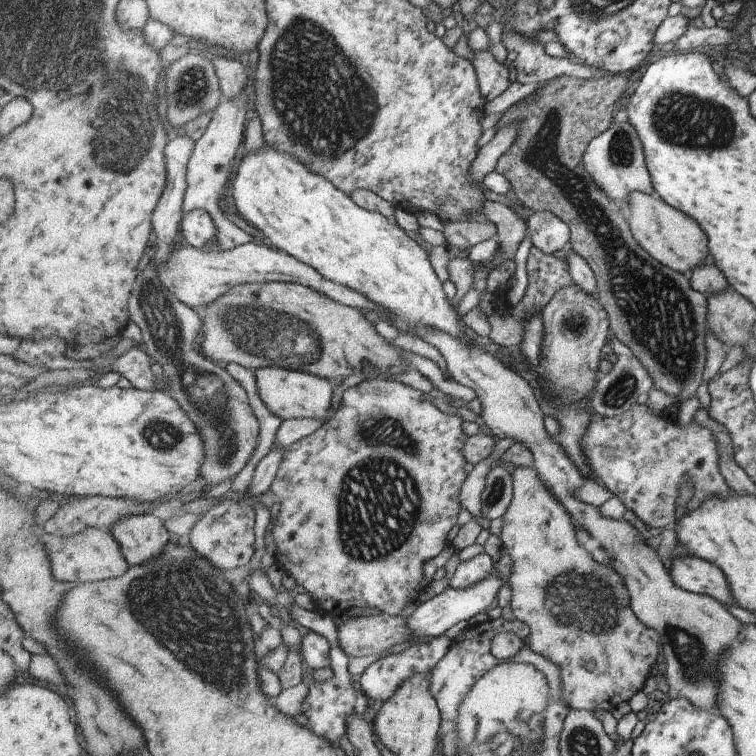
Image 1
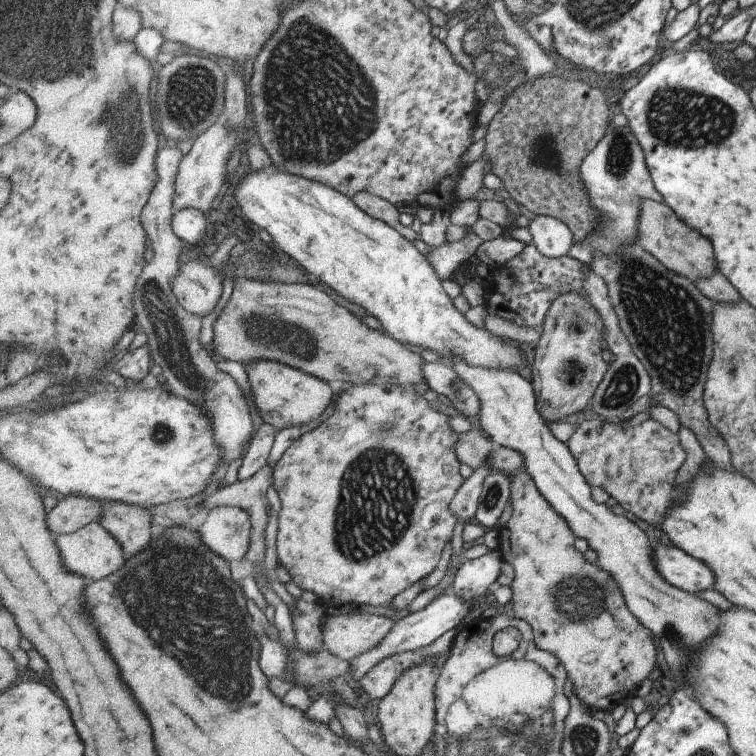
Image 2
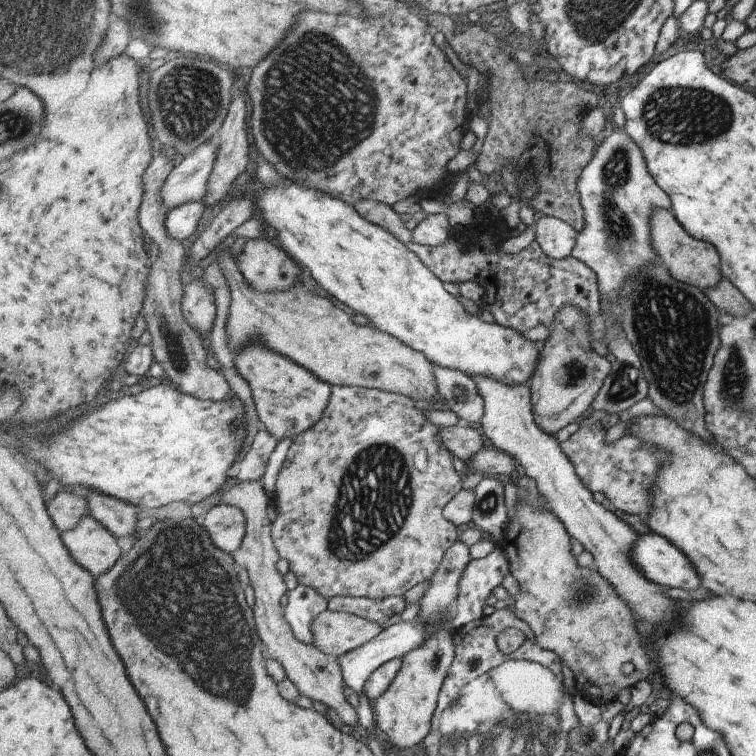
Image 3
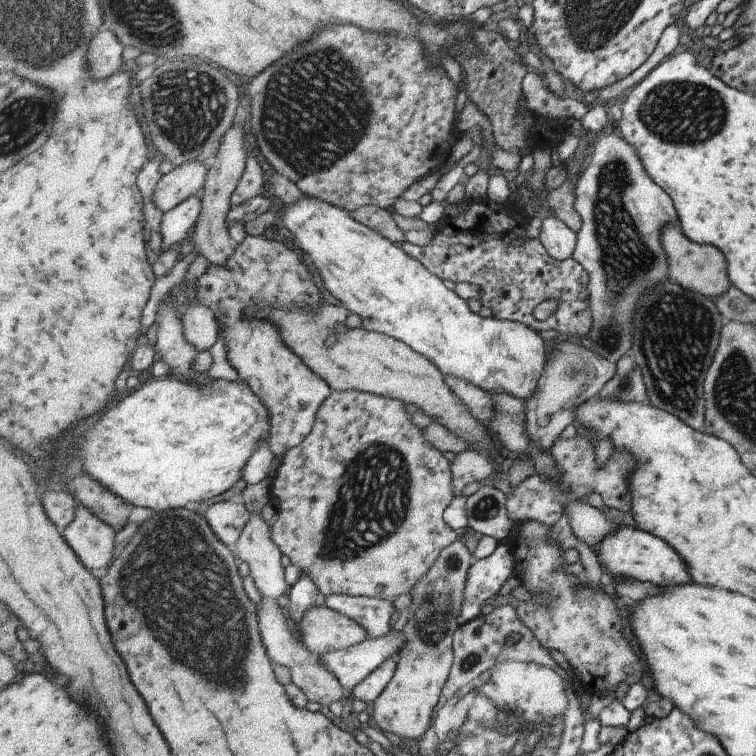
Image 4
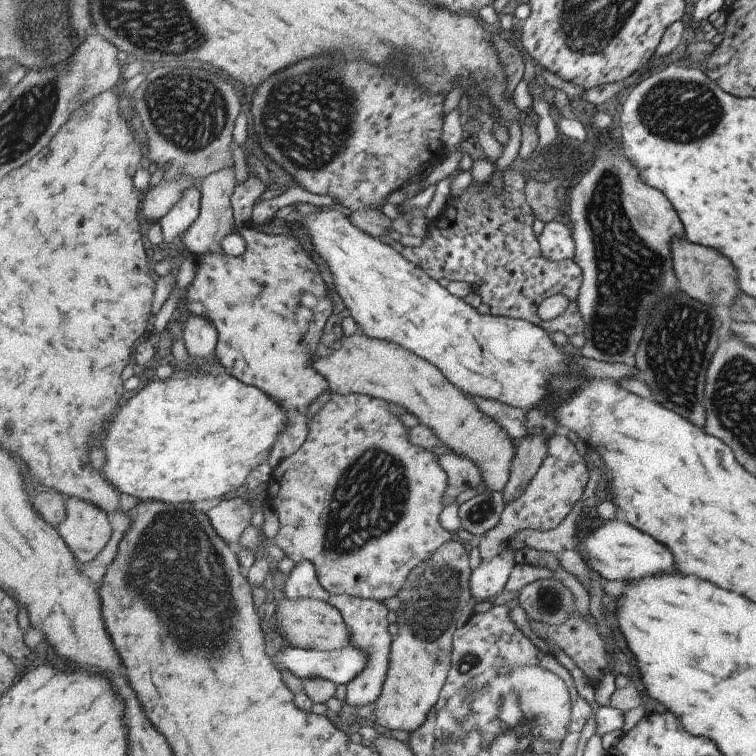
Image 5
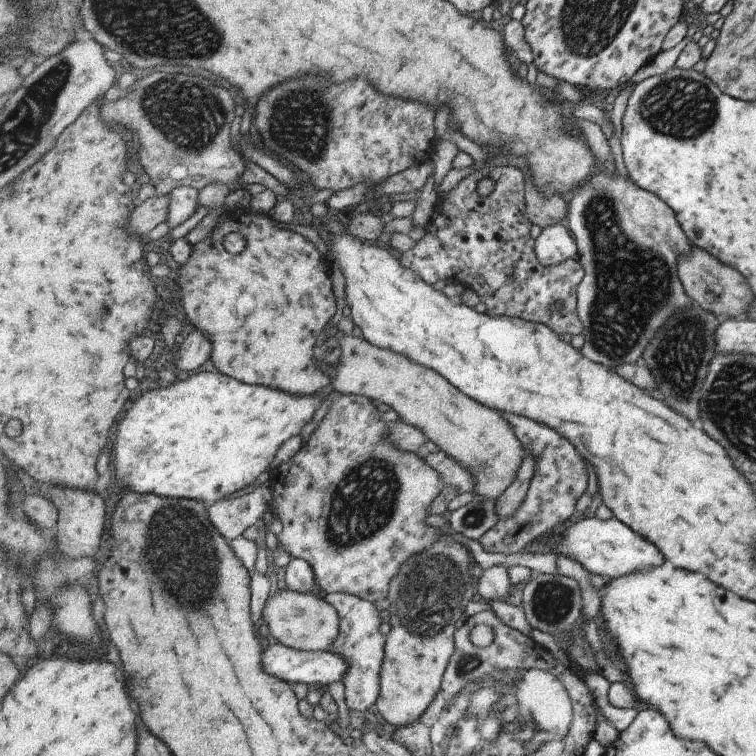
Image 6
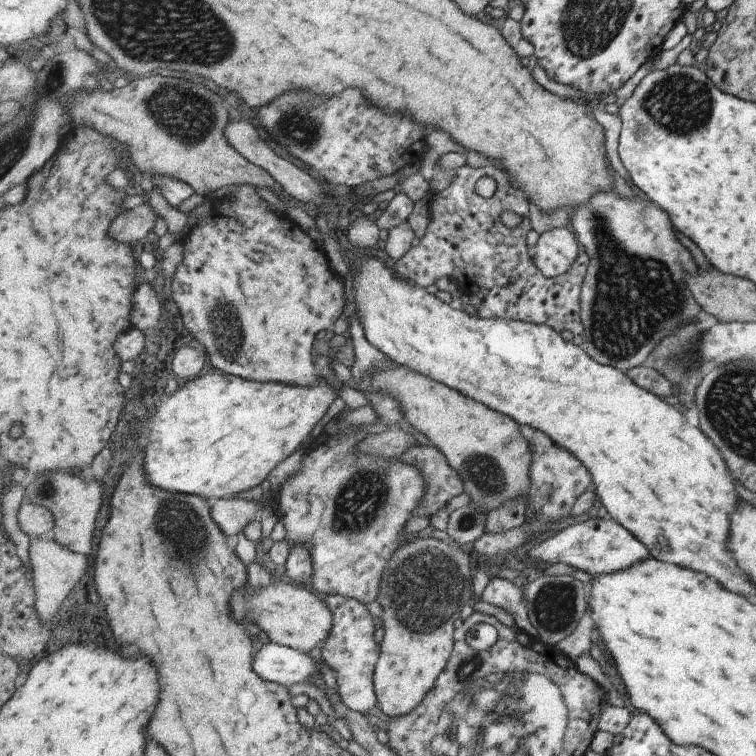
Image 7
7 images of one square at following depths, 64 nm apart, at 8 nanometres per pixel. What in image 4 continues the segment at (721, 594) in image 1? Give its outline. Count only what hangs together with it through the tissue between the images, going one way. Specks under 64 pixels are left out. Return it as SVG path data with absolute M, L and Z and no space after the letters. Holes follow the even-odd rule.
M619 525L613 534L609 533L602 543L598 544L598 553L595 556L602 569L606 569L611 575L617 577L628 577L631 580L653 582L663 586L691 582L687 566L677 556L673 547L663 538L656 537L639 527Z

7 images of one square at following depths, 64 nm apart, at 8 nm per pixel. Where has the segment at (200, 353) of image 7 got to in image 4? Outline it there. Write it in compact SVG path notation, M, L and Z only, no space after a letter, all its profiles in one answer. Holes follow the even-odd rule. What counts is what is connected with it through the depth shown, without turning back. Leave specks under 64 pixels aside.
M194 299L187 303L188 310L183 316L185 338L198 351L211 350L219 338L218 320L214 310L205 305L199 305Z

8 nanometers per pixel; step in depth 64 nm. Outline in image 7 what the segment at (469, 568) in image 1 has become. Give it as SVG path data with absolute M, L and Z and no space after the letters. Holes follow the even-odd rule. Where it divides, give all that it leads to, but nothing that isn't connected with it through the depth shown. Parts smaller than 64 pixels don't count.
M495 570L490 571L490 583L483 593L482 600L493 606L498 606L511 614L515 626L530 636L537 637L537 629L531 624L528 606L524 595L524 588L510 580L501 578Z

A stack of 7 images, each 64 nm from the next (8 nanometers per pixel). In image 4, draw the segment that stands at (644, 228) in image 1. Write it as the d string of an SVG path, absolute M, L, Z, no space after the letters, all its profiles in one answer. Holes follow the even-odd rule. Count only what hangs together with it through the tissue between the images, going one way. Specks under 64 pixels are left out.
M681 224L665 226L665 230L661 234L661 244L663 245L663 250L667 252L669 276L675 283L681 284L687 290L693 290L693 292L697 292L697 294L711 300L715 296L721 296L725 292L725 288L731 285L727 268L725 268L724 254L721 254L721 251L715 246L697 244L697 242L687 238Z

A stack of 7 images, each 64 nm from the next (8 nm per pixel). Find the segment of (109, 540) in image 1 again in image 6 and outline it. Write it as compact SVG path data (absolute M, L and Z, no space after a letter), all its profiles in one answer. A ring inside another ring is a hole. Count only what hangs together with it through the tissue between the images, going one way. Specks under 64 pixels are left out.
M41 485L38 489L43 496L54 502L59 511L58 532L56 542L58 550L70 557L91 557L97 559L101 540L105 534L105 500L103 496L96 491L89 489L74 489L67 485Z

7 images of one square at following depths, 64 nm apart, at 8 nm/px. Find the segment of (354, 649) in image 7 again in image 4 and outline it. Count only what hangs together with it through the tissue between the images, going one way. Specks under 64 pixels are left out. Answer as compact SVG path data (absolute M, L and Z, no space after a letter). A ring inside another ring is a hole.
M329 595L325 604L347 615L351 620L360 624L367 632L369 638L387 637L391 633L391 616L396 609L393 600L379 597L356 597L353 595ZM387 657L367 678L364 678L353 691L348 693L348 700L355 698L366 702L375 702L392 681L396 673L397 660Z

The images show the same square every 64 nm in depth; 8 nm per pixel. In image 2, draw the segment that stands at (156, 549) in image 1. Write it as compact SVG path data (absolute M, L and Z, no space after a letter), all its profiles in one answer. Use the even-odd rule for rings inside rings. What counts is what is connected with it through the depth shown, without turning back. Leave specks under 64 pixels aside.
M103 501L108 502L102 508L102 515L100 516L100 524L121 544L124 548L125 559L135 558L139 552L143 552L147 546L151 546L151 540L154 534L155 526L151 525L152 514L147 509L141 508L137 505L130 505L123 501Z

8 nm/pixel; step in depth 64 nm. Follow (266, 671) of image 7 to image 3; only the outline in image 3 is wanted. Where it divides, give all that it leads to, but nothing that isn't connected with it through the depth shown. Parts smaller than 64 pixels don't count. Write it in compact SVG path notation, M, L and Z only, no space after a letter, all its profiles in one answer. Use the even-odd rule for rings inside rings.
M417 615L414 619L409 620L409 622L398 622L385 629L377 638L367 642L367 645L363 648L358 648L355 652L349 652L349 654L343 654L339 656L339 664L343 668L343 682L348 691L353 692L358 696L358 706L355 711L357 712L358 724L361 728L365 728L371 735L378 732L375 722L374 713L371 712L369 705L369 698L364 694L365 684L369 679L369 676L377 669L389 662L389 660L394 660L395 658L405 657L405 654L417 650L419 646L427 640L429 634L435 634L435 626L429 626L427 622L421 620L421 615Z

